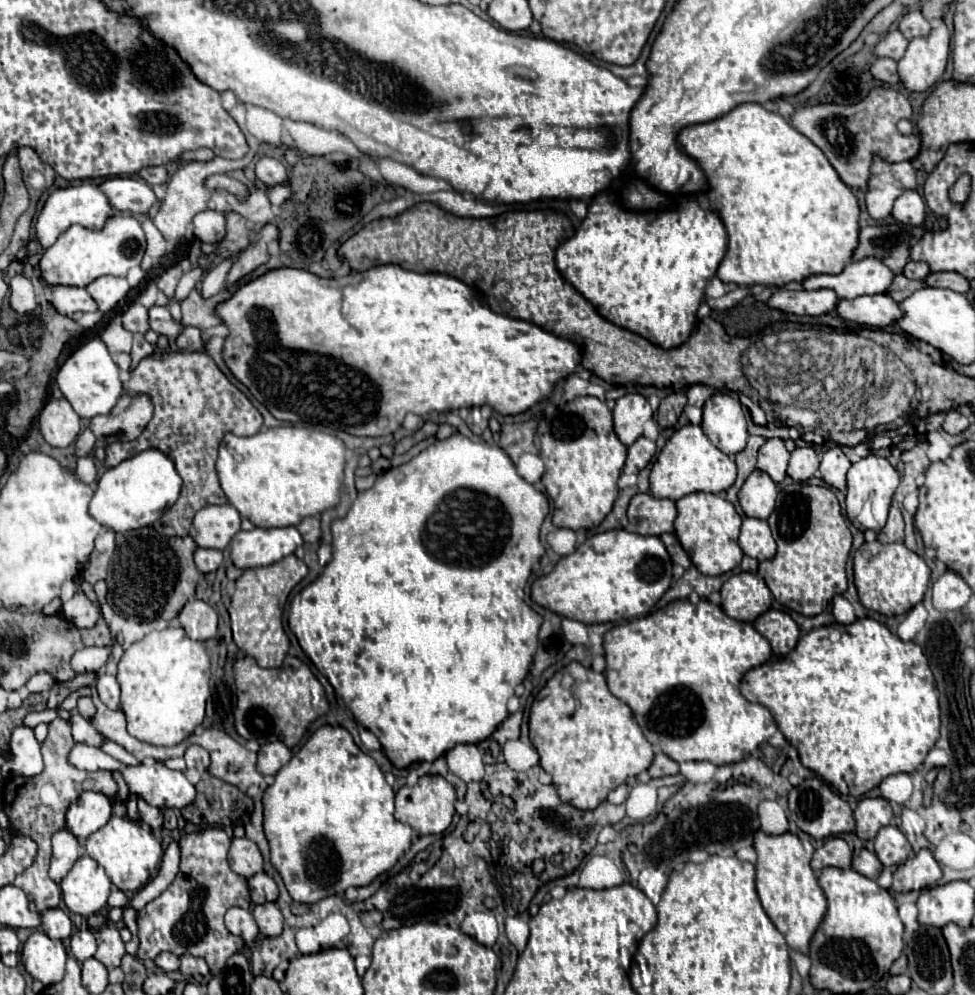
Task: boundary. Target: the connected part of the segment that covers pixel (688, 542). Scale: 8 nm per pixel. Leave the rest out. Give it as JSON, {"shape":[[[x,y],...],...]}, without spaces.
{"shape":[[[692,493],[678,499],[676,507],[678,507],[678,517],[674,521],[676,537],[702,575],[722,575],[740,565],[744,557],[738,545],[742,517],[724,495]]]}

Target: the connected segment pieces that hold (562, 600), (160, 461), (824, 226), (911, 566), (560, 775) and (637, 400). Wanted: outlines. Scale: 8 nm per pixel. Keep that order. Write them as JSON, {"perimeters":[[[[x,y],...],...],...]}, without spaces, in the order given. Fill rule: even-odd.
{"perimeters":[[[[624,529],[598,533],[588,537],[574,553],[562,557],[550,575],[544,575],[532,583],[532,601],[558,613],[570,617],[574,621],[582,621],[586,625],[594,623],[612,623],[620,619],[632,619],[646,615],[658,599],[668,591],[672,583],[672,559],[662,545],[660,537],[654,535],[636,535]]],[[[146,449],[132,459],[126,459],[120,465],[108,469],[100,477],[96,493],[90,501],[90,515],[114,531],[140,529],[142,521],[144,527],[158,521],[162,513],[166,513],[176,503],[180,489],[182,477],[178,475],[174,461],[158,449]]],[[[742,103],[738,107],[734,107],[730,113],[714,119],[714,121],[708,121],[708,123],[700,123],[700,125],[688,125],[684,127],[678,137],[676,137],[678,145],[682,147],[682,151],[692,157],[700,169],[704,171],[706,175],[706,181],[708,181],[708,191],[706,191],[706,197],[708,201],[714,203],[714,211],[720,215],[724,227],[726,227],[726,233],[728,233],[728,249],[726,249],[726,255],[718,267],[718,279],[724,281],[724,283],[736,283],[736,285],[742,285],[742,287],[752,287],[752,285],[776,285],[776,287],[782,287],[790,281],[804,281],[806,277],[810,275],[820,275],[820,273],[840,273],[844,269],[844,265],[850,261],[850,255],[854,251],[854,247],[858,245],[858,215],[860,215],[860,209],[858,209],[858,201],[856,201],[856,195],[852,193],[852,189],[848,189],[838,173],[832,169],[832,165],[828,163],[828,159],[824,157],[824,153],[808,139],[804,137],[802,133],[798,133],[784,117],[780,117],[778,113],[772,113],[772,111],[766,111],[764,107],[760,107],[760,103]]],[[[864,543],[854,553],[854,585],[858,589],[860,603],[866,609],[878,611],[882,615],[904,615],[916,603],[924,599],[930,583],[930,567],[926,561],[910,551],[904,543]]],[[[576,661],[570,663],[568,669],[558,671],[536,695],[530,709],[530,741],[540,755],[540,767],[552,775],[552,783],[558,789],[562,801],[578,809],[596,809],[602,801],[606,801],[606,795],[612,789],[646,771],[654,759],[652,745],[646,741],[642,729],[634,721],[632,709],[610,693],[606,677],[602,673],[586,669]],[[566,671],[574,677],[570,689],[562,685]]],[[[630,393],[616,401],[614,431],[626,447],[630,447],[642,435],[642,425],[650,419],[652,419],[652,407],[642,395]]]]}

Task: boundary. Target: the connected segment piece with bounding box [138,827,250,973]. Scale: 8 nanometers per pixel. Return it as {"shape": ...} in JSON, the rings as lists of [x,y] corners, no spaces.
{"shape":[[[210,827],[180,835],[178,845],[180,871],[176,879],[162,895],[138,911],[138,959],[148,961],[162,951],[170,951],[178,957],[190,953],[194,957],[204,957],[210,971],[218,973],[226,961],[244,947],[242,937],[234,937],[226,929],[224,915],[230,907],[250,909],[248,881],[236,875],[228,865],[230,837],[224,833],[224,829]]]}

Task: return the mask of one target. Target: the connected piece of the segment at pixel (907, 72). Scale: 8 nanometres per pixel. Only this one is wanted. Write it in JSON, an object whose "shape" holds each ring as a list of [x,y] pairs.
{"shape":[[[944,23],[936,25],[928,37],[908,43],[904,57],[898,61],[900,81],[908,91],[928,91],[944,75],[950,53],[950,33]]]}

